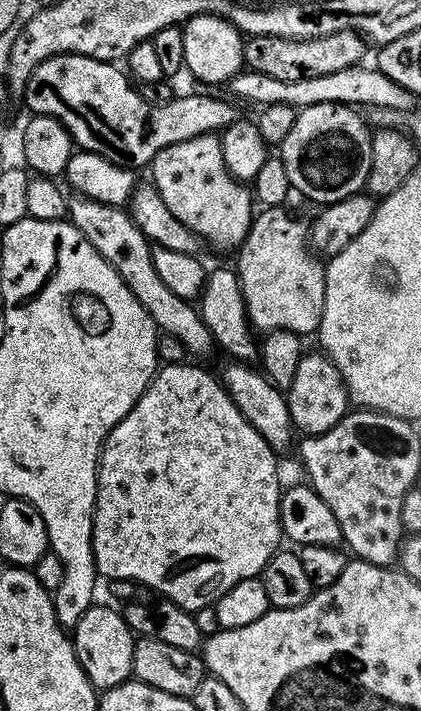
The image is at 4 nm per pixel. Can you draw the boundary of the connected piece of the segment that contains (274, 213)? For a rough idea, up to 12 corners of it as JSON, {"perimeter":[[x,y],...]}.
{"perimeter":[[286,209],[253,215],[234,267],[257,333],[316,334],[325,265]]}

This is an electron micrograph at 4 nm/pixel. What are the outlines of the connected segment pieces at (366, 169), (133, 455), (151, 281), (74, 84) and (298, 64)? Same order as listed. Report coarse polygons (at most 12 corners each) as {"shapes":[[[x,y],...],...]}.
{"shapes":[[[347,104],[301,107],[278,146],[317,205],[365,191],[372,132]],[[163,365],[100,449],[97,573],[211,609],[281,551],[277,453]],[[69,199],[68,216],[163,335],[208,356],[200,309],[154,270],[153,245],[115,204]],[[51,56],[22,103],[133,170],[238,119],[219,95],[146,102],[115,63]],[[248,36],[249,69],[294,82],[364,59],[365,37]]]}

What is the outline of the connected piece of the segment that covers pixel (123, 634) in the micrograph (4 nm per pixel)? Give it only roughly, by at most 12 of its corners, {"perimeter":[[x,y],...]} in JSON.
{"perimeter":[[93,603],[70,635],[92,687],[132,676],[137,637]]}

